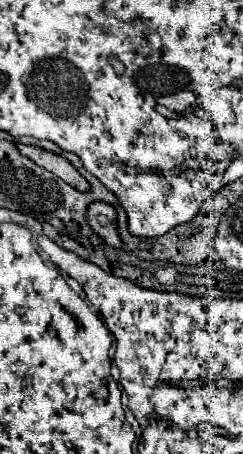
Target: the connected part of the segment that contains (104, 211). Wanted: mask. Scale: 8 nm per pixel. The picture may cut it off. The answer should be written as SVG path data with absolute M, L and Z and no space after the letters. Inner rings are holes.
M106 202L90 204L90 208L88 208L88 222L90 222L92 230L100 238L104 238L106 244L110 244L114 248L122 248L122 240L120 240L120 234L118 234L114 206L110 206Z

